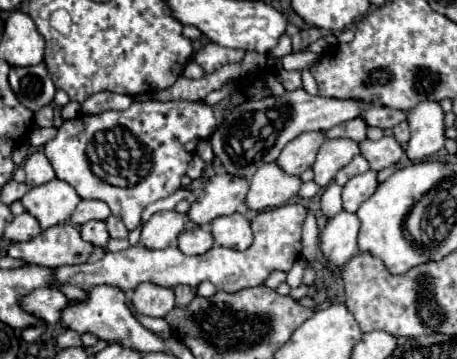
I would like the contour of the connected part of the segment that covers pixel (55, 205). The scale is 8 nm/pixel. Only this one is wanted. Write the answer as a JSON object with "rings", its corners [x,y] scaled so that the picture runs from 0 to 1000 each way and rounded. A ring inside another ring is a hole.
{"rings":[[[127,496],[66,524],[48,552],[57,591],[66,591],[88,618],[92,641],[140,624],[158,602],[171,563],[175,546],[166,540],[166,529],[149,507]]]}

